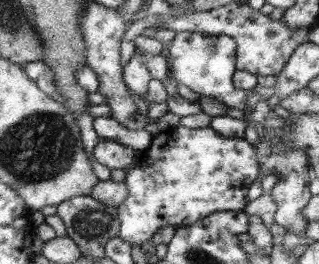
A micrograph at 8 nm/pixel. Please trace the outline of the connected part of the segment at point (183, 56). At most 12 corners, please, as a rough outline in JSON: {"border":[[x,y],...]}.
{"border":[[177,32],[169,71],[182,85],[243,109],[233,84],[236,42]]}

